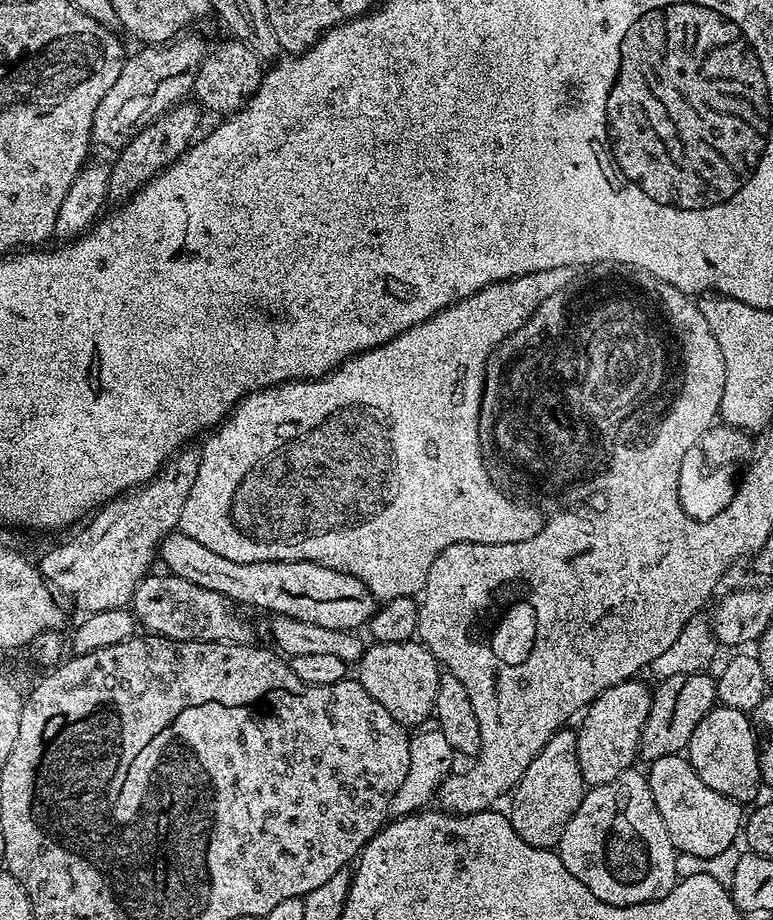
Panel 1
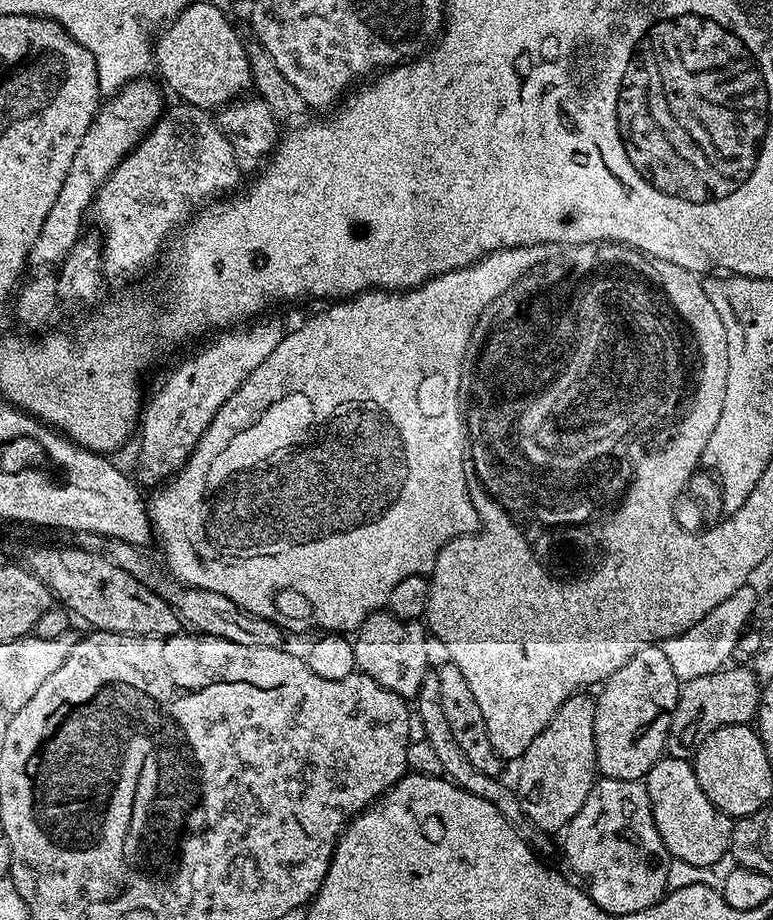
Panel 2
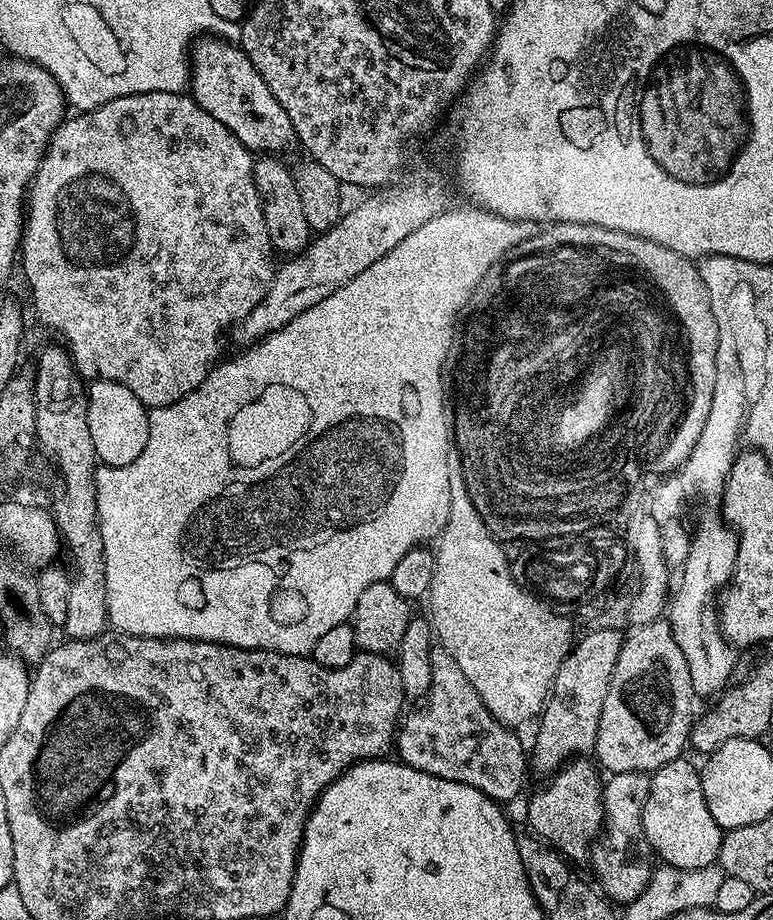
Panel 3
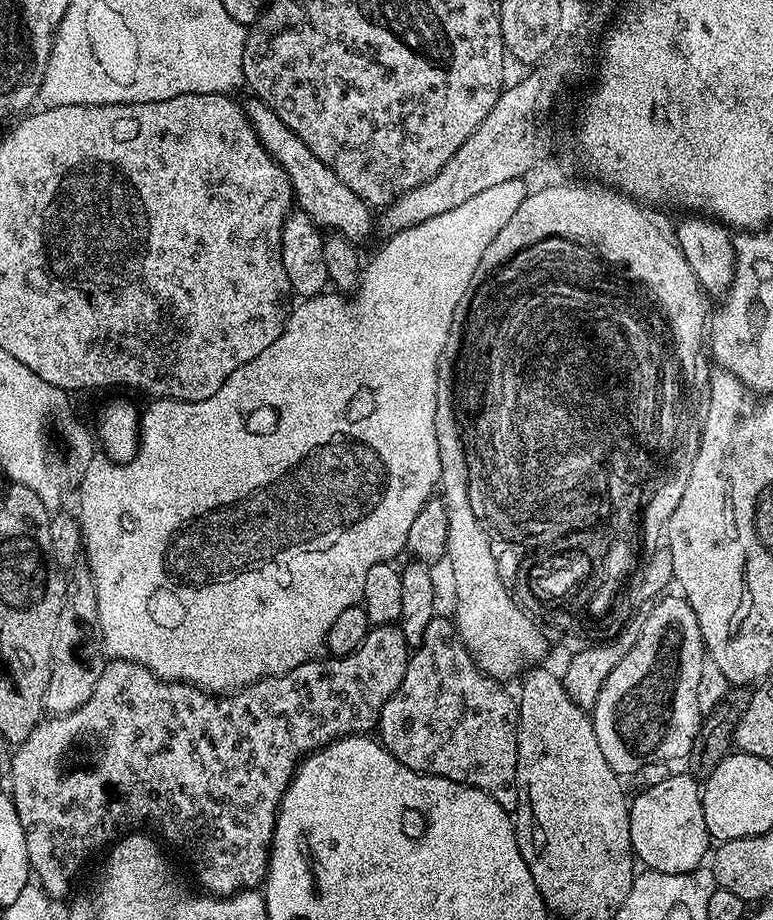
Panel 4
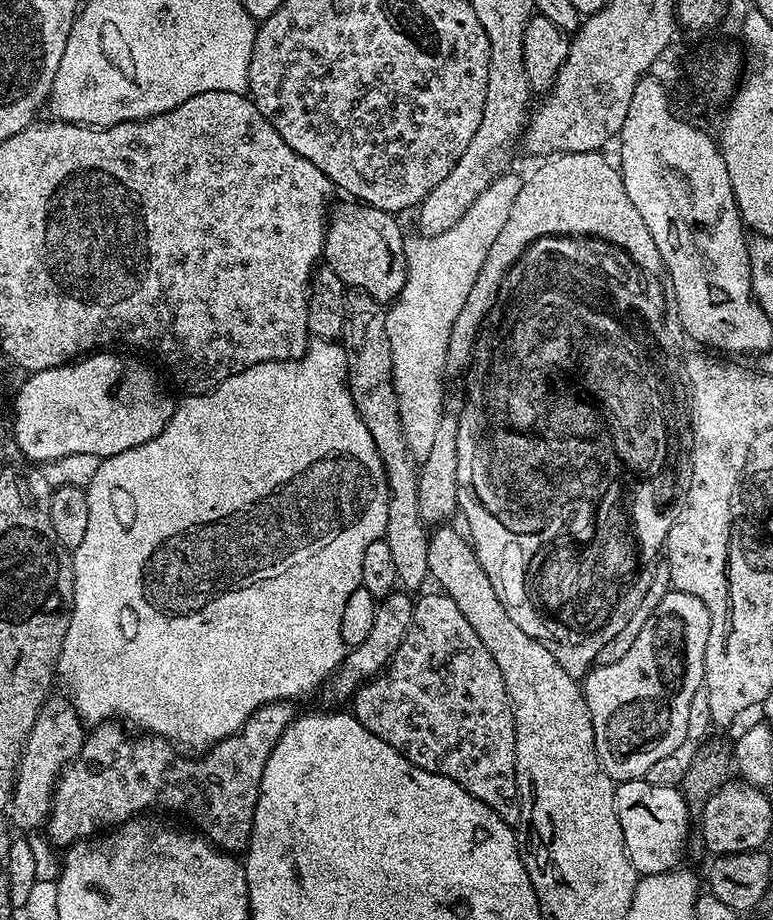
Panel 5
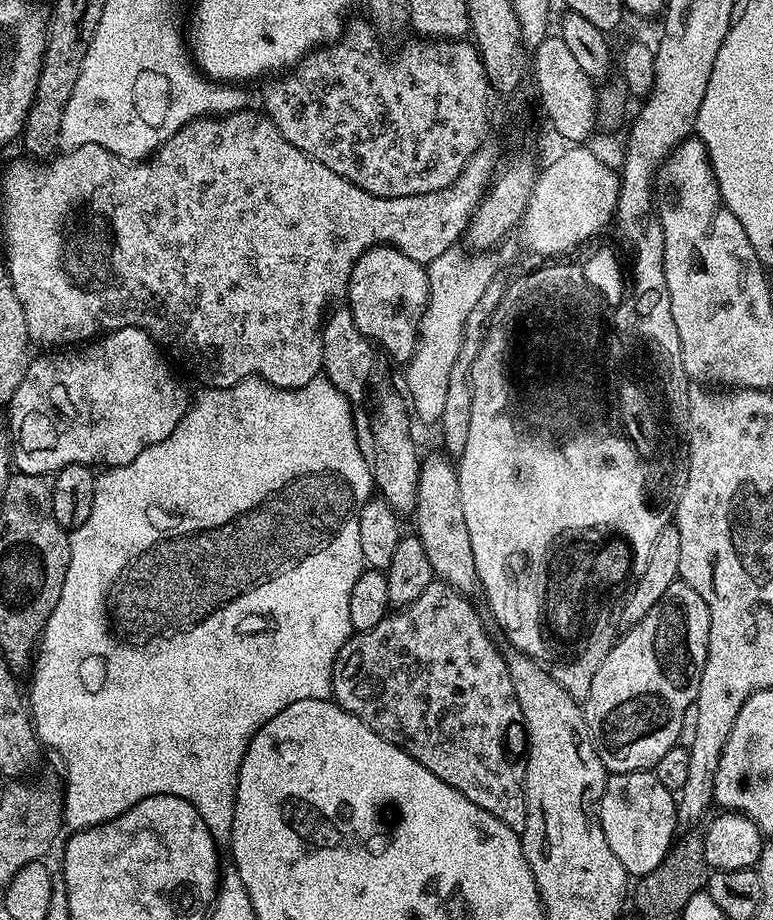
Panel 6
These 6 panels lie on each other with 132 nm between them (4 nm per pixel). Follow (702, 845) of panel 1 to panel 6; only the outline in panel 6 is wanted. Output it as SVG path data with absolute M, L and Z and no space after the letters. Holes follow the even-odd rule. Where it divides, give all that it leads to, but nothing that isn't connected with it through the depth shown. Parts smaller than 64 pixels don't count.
M648 770L609 775L600 799L600 821L610 850L618 854L618 862L622 862L629 877L646 876L667 857L678 834L673 789L662 786Z

